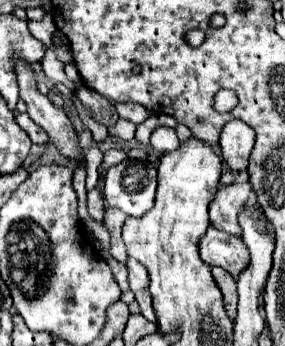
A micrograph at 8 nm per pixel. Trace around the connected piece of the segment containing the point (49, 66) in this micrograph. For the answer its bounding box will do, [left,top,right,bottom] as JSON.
[42,48,80,92]

